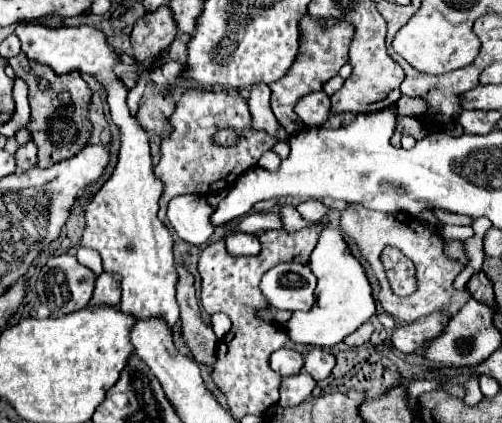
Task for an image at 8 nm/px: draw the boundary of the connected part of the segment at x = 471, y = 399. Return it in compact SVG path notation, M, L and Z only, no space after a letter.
M468 379L466 387L468 387L468 393L464 397L464 405L478 405L478 399L482 399L482 393L478 389L478 379Z

